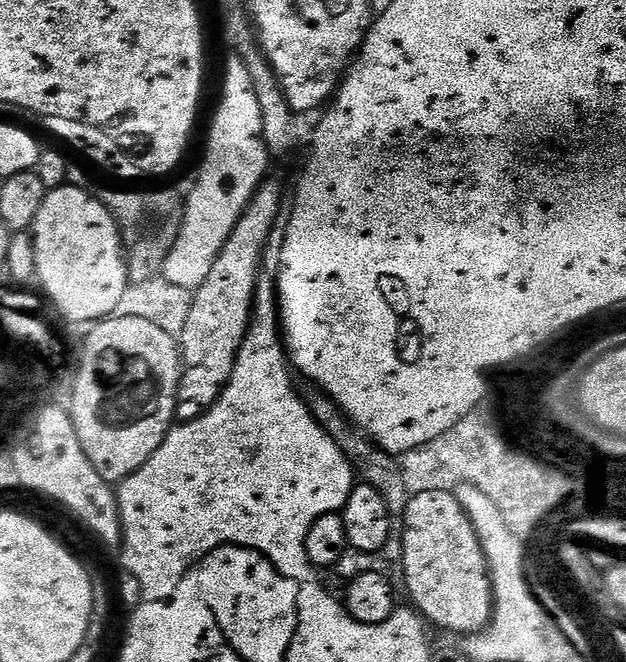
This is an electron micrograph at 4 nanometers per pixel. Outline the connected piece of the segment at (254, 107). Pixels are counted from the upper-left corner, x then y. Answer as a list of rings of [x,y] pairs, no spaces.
[[[229,56],[228,69],[224,72],[224,93],[212,116],[212,129],[208,132],[204,165],[192,193],[187,193],[180,233],[162,262],[163,278],[174,286],[191,290],[206,282],[214,258],[218,258],[238,218],[269,175],[270,157],[262,134],[262,109],[258,106],[258,98],[254,98],[254,82],[250,82],[250,73],[239,56]]]

